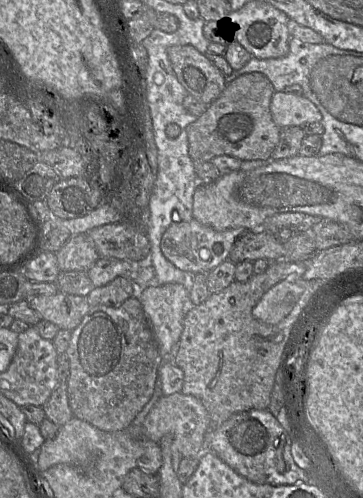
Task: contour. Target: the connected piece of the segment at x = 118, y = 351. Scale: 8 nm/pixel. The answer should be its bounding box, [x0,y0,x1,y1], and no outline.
[66,296,161,432]

